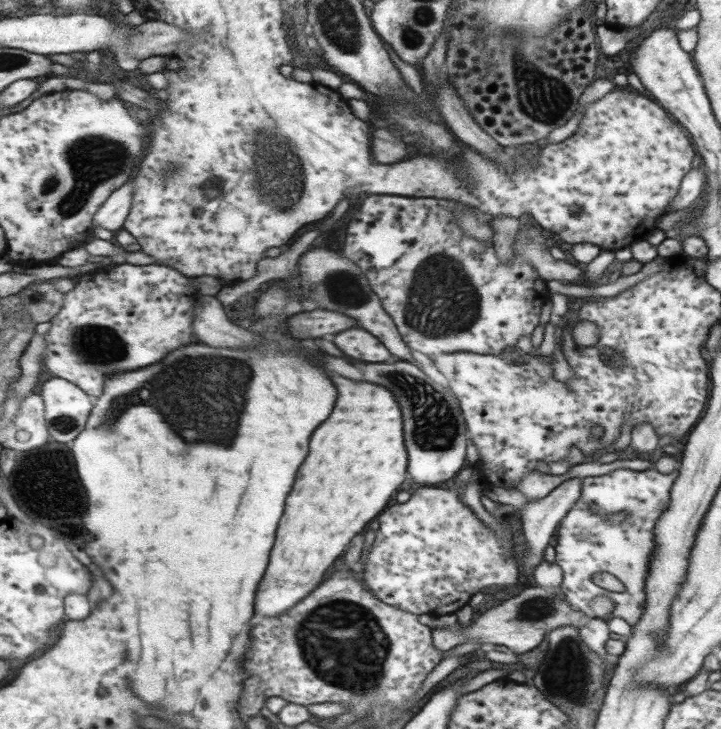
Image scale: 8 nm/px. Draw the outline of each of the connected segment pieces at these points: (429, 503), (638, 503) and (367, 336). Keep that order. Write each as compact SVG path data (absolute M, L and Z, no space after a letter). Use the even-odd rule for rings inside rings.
M418 488L412 494L412 500L392 506L378 520L380 528L364 566L364 580L366 586L370 586L370 590L382 598L382 602L390 602L390 606L402 606L402 610L410 610L412 614L450 615L450 612L466 606L472 594L480 592L482 588L494 584L504 587L516 584L518 566L512 558L512 534L508 532L508 540L504 540L504 536L498 538L494 530L480 522L474 512L460 502L456 490Z
M656 468L644 470L644 472L632 472L632 470L614 470L606 475L590 476L583 478L581 499L572 507L570 513L564 516L560 528L558 528L558 536L556 547L555 563L562 569L564 579L560 585L561 591L564 593L565 600L576 608L578 611L586 611L589 608L592 599L595 596L607 596L614 603L614 611L610 612L605 619L609 621L611 618L622 618L626 620L630 626L634 626L641 620L641 616L645 612L646 604L646 581L649 578L650 559L652 552L656 552L656 543L654 543L654 528L660 515L664 514L664 510L670 502L670 489L676 484L678 469L672 473L660 473ZM594 503L598 506L595 511L590 510L589 504ZM616 512L628 512L628 519L620 525L612 525L610 523L610 514ZM608 572L614 575L625 587L623 592L612 592L596 586L592 581L594 574Z
M350 328L334 336L332 340L344 354L358 358L361 362L384 362L390 358L388 348L380 344L378 338L374 338L370 332L362 328Z

